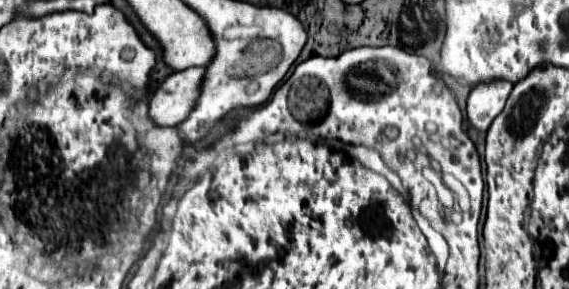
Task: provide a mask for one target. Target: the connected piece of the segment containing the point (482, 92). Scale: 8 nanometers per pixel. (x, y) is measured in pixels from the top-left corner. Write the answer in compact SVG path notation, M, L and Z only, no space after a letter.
M496 81L490 85L478 85L468 95L466 115L472 127L478 131L486 131L494 117L504 109L504 103L512 91L512 83Z

